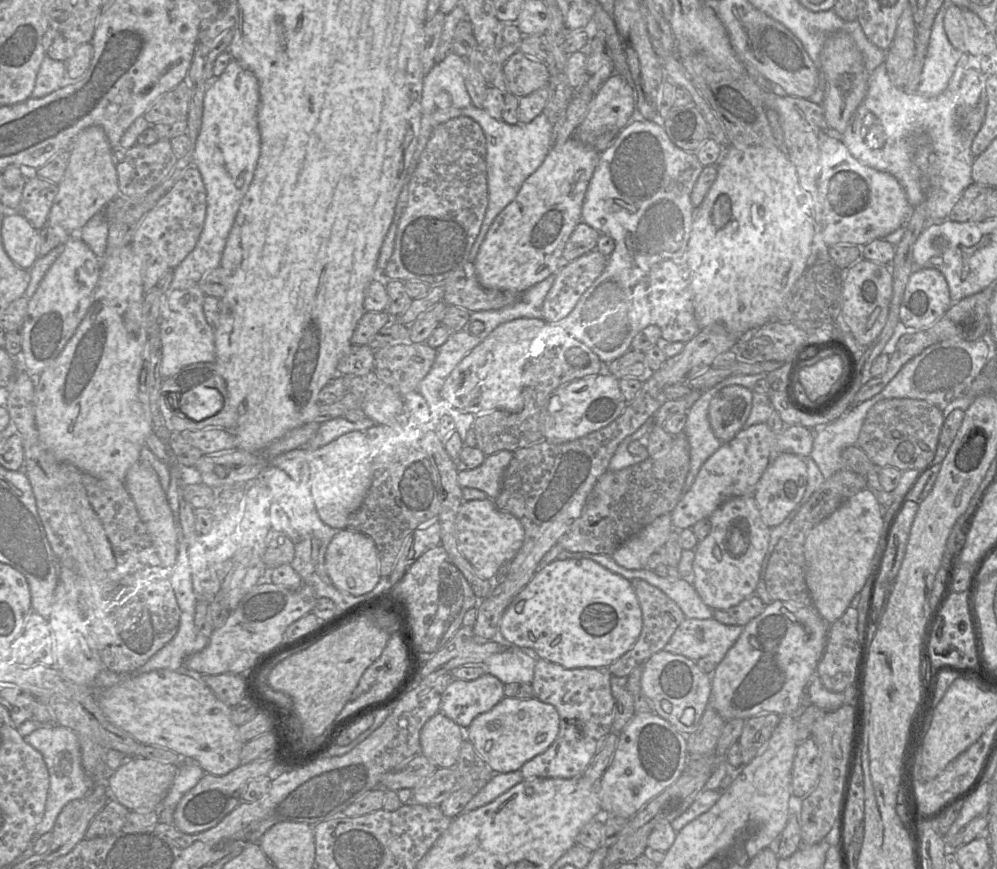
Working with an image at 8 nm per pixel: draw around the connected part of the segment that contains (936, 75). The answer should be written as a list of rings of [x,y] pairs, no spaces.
[[[942,7],[934,21],[920,77],[919,93],[928,97],[936,97],[947,89],[964,54],[948,39],[944,21],[946,9]]]

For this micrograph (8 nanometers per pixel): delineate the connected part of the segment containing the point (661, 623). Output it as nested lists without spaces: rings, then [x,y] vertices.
[[[641,579],[630,582],[641,609],[642,629],[632,648],[608,667],[609,672],[616,677],[627,677],[638,665],[644,664],[653,654],[662,651],[679,624],[685,619],[679,606],[660,589]]]

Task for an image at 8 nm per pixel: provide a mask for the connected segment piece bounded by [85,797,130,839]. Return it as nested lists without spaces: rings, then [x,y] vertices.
[[[110,797],[90,822],[85,837],[89,839],[119,832],[125,824],[129,812],[130,810],[124,805]]]

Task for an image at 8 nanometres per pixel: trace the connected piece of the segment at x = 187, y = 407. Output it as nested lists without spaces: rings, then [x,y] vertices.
[[[195,387],[182,394],[181,411],[195,422],[217,415],[224,407],[224,398],[213,388]]]

